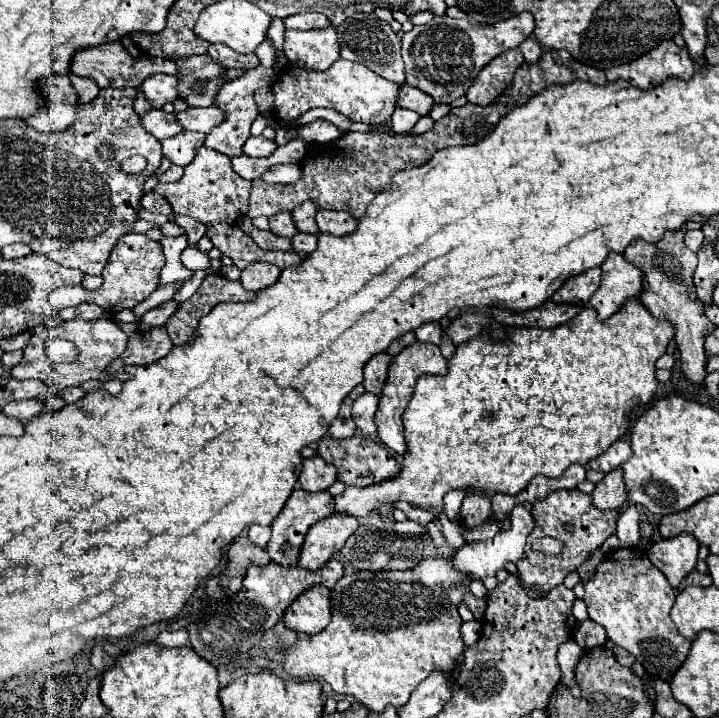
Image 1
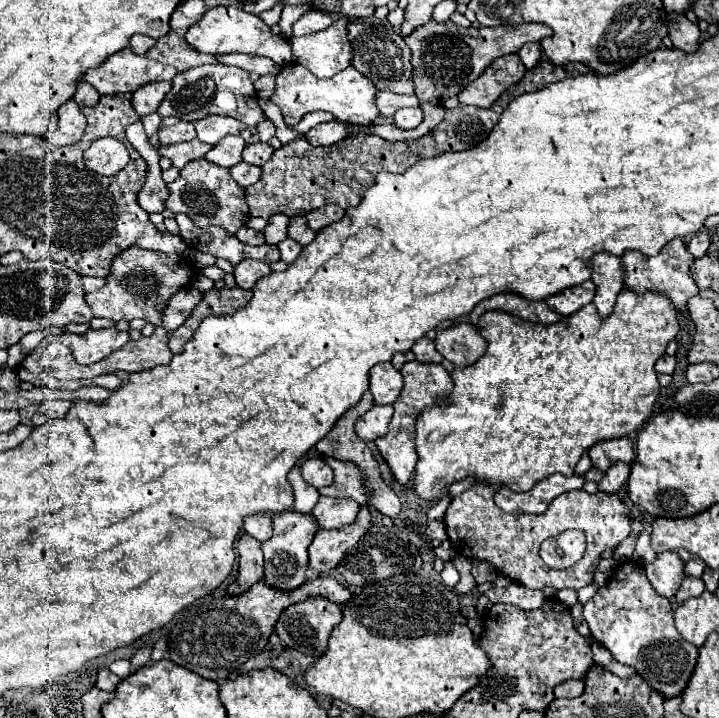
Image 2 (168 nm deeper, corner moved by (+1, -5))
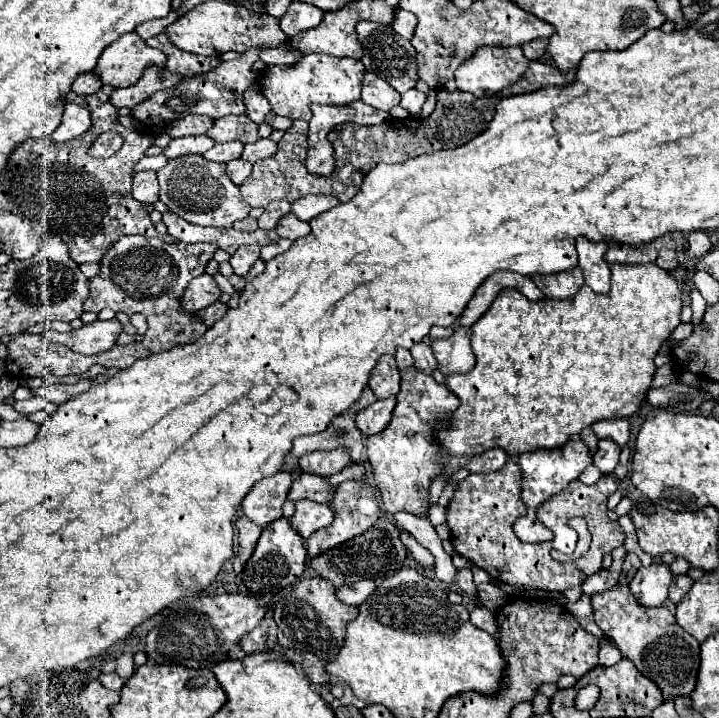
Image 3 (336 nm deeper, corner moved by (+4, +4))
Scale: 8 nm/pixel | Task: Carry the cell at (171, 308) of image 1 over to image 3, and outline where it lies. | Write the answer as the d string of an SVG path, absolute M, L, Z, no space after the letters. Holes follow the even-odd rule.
M203 273L187 285L187 289L183 293L183 307L185 307L185 311L195 313L195 311L201 311L201 309L213 305L219 297L221 297L221 289L219 289L217 281L211 275Z

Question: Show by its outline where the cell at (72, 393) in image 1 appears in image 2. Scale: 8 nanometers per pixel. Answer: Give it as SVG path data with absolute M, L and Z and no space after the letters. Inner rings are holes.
M46 400L40 404L40 412L44 412L50 420L52 418L64 418L64 414L68 414L72 402L68 400Z

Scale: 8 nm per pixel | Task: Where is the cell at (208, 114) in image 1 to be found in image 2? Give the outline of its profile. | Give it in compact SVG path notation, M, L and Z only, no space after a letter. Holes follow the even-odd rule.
M206 116L204 120L194 122L194 128L196 128L198 140L212 144L212 146L218 144L228 134L240 134L240 136L244 136L244 140L248 144L258 142L256 126L240 124L240 120L232 120L228 116Z

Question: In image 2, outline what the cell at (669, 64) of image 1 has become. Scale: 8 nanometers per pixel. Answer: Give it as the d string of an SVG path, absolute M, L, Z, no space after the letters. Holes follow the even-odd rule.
M670 14L668 22L668 35L673 40L673 47L682 52L696 52L700 46L700 28L698 24L692 24L686 16Z

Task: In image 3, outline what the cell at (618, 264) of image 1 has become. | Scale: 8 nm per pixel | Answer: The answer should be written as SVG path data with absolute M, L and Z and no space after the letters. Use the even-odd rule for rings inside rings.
M585 237L577 239L577 253L579 253L579 269L583 271L585 283L595 291L595 293L607 293L609 291L609 277L611 269L605 261L605 251L607 243L593 243Z

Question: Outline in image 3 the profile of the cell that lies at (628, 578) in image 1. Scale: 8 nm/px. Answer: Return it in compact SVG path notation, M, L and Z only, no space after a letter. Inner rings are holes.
M613 587L591 597L595 623L615 641L621 655L631 659L637 671L659 685L665 699L691 695L697 685L699 641L677 625L675 615L665 607L641 607L635 603L629 587Z

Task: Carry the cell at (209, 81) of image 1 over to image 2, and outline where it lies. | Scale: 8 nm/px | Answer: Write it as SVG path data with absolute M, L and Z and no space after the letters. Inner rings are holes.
M224 64L198 66L198 68L190 68L188 72L176 74L176 78L172 80L172 90L164 98L164 104L160 104L158 112L162 118L176 116L184 122L194 122L208 114L230 116L242 120L248 126L258 126L260 122L266 120L262 108L256 102L256 90L249 73Z

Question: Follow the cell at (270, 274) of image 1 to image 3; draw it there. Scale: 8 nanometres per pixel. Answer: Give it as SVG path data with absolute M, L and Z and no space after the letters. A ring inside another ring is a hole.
M241 245L229 259L233 271L237 275L247 275L247 271L251 269L251 265L259 259L259 245Z

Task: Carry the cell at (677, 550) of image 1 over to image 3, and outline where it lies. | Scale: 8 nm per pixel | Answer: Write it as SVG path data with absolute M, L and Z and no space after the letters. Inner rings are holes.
M653 563L635 573L635 577L629 581L629 589L643 607L659 607L667 599L667 587L671 579L673 575L669 573L667 565Z

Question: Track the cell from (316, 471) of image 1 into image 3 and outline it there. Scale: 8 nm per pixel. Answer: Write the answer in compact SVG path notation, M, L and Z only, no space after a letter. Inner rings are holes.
M339 447L339 449L333 449L333 451L313 451L313 453L307 453L299 459L299 469L303 473L311 473L311 475L333 475L333 473L339 473L341 469L349 467L353 463L351 455L349 455L349 449L345 447Z

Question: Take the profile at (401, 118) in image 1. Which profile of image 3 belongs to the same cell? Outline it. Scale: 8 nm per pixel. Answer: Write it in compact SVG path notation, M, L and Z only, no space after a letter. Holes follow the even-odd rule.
M409 89L405 95L401 95L401 107L407 109L411 115L419 115L423 103L425 103L425 93L421 93L419 89Z

